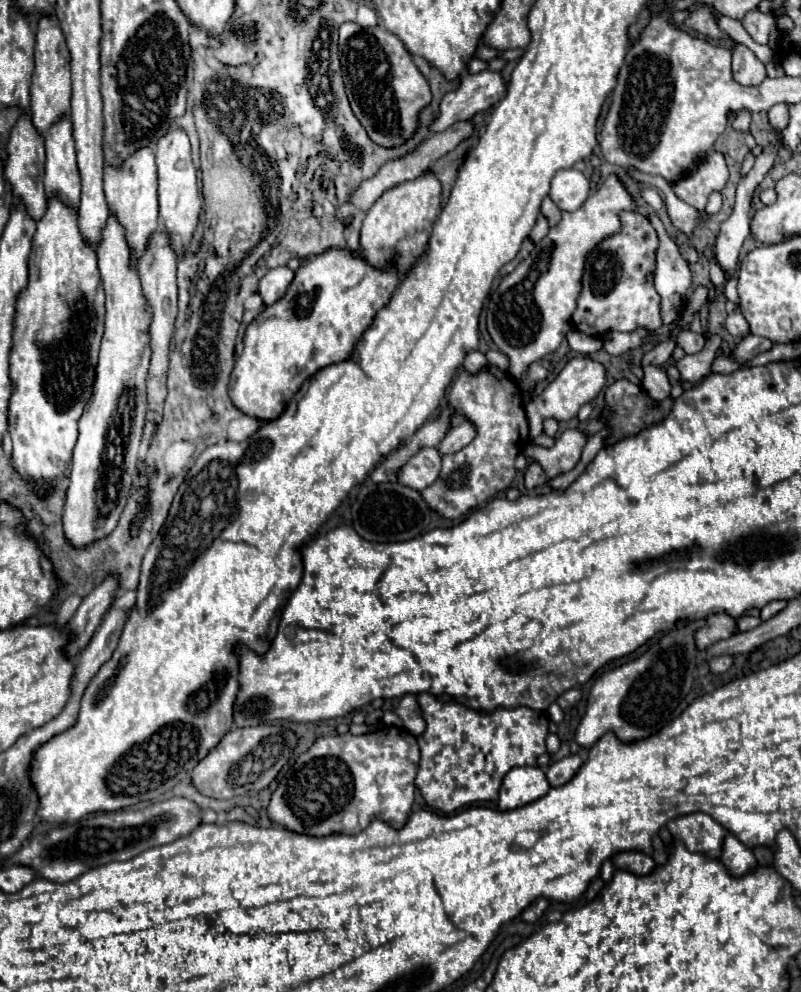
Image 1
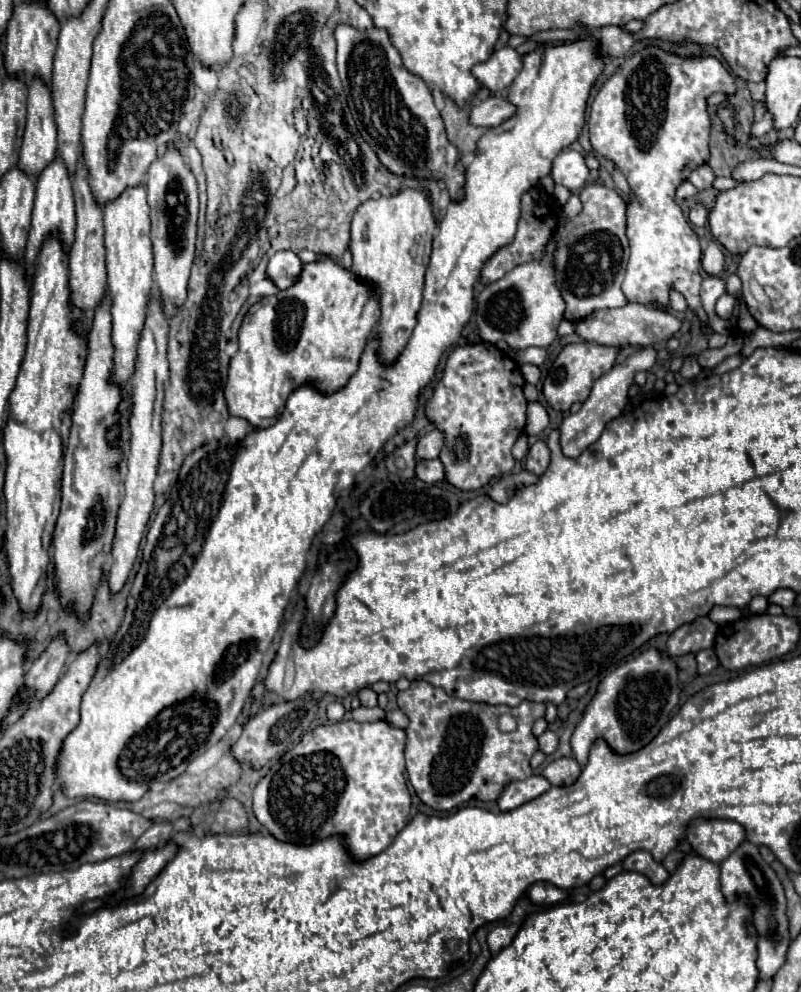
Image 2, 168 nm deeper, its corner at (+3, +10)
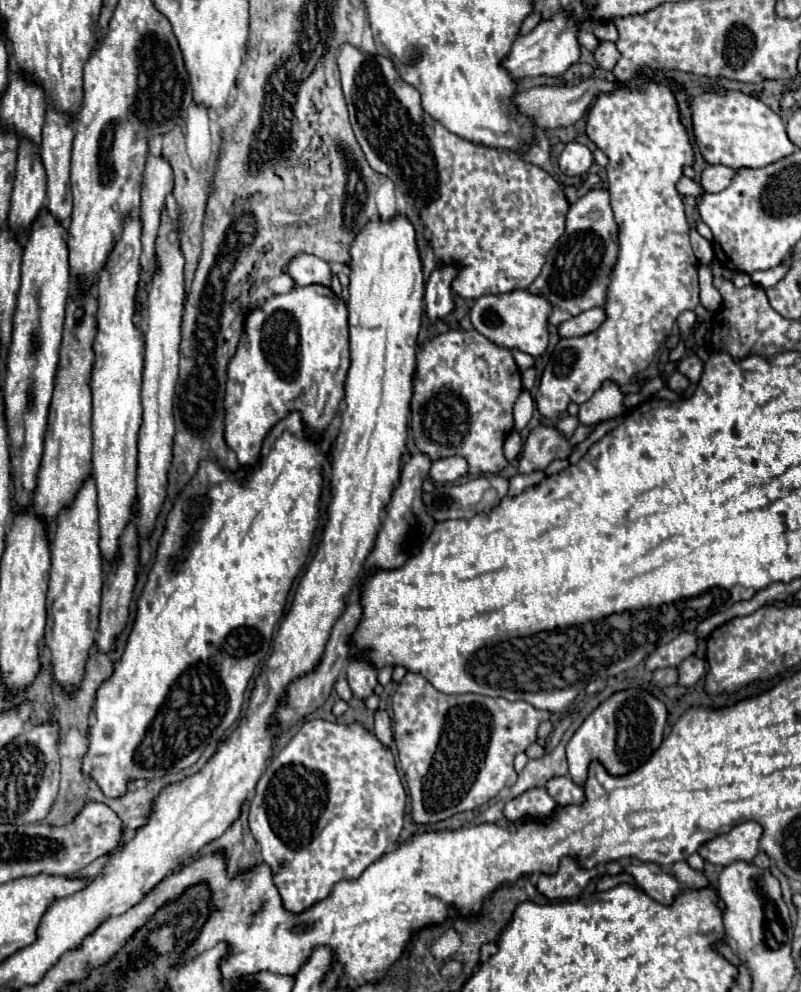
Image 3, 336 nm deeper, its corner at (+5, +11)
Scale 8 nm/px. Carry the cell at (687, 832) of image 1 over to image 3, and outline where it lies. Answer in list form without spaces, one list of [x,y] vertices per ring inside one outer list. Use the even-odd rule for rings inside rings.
[[[755,821],[735,825],[729,833],[717,835],[699,847],[699,855],[713,865],[729,865],[731,861],[751,861],[759,851],[759,837],[763,829]]]

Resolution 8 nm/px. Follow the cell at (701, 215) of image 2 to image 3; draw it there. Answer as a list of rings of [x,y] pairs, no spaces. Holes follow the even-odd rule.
[[[695,225],[691,227],[689,237],[691,237],[691,245],[693,245],[693,251],[695,251],[697,259],[699,259],[701,263],[709,263],[711,257],[713,257],[713,247],[711,247],[711,243],[709,243],[707,239],[703,239],[703,237],[697,233]]]

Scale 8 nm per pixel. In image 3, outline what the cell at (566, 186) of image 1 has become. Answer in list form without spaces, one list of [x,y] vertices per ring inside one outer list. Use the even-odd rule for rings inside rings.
[[[567,143],[559,155],[559,169],[569,177],[581,177],[593,165],[593,153],[581,143]]]

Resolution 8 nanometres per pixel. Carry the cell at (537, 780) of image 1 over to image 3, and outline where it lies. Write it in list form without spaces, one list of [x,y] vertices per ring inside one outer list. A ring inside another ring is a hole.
[[[533,787],[511,799],[503,807],[503,815],[509,821],[517,821],[521,817],[549,817],[557,807],[555,799],[545,791],[545,787]]]

